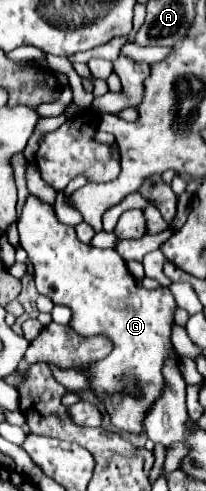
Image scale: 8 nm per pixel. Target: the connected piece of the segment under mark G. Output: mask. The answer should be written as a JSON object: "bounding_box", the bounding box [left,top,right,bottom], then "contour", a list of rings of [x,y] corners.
{"bounding_box":[18,194,178,434],"contour":[[[32,194],[26,198],[26,204],[18,218],[18,232],[20,232],[20,246],[28,252],[28,258],[34,266],[34,282],[38,292],[48,296],[54,304],[62,304],[72,310],[70,328],[80,336],[104,334],[110,336],[110,340],[114,340],[114,350],[104,360],[96,362],[90,370],[82,370],[82,374],[88,378],[94,394],[100,400],[104,400],[110,422],[120,432],[140,434],[144,430],[144,418],[148,410],[162,396],[164,390],[162,368],[174,350],[170,334],[174,326],[174,312],[178,306],[174,302],[172,292],[168,288],[156,288],[156,290],[140,288],[136,278],[128,272],[126,262],[120,258],[120,254],[114,248],[100,250],[82,244],[76,238],[74,226],[62,224],[54,214],[54,206],[38,200]]]}

